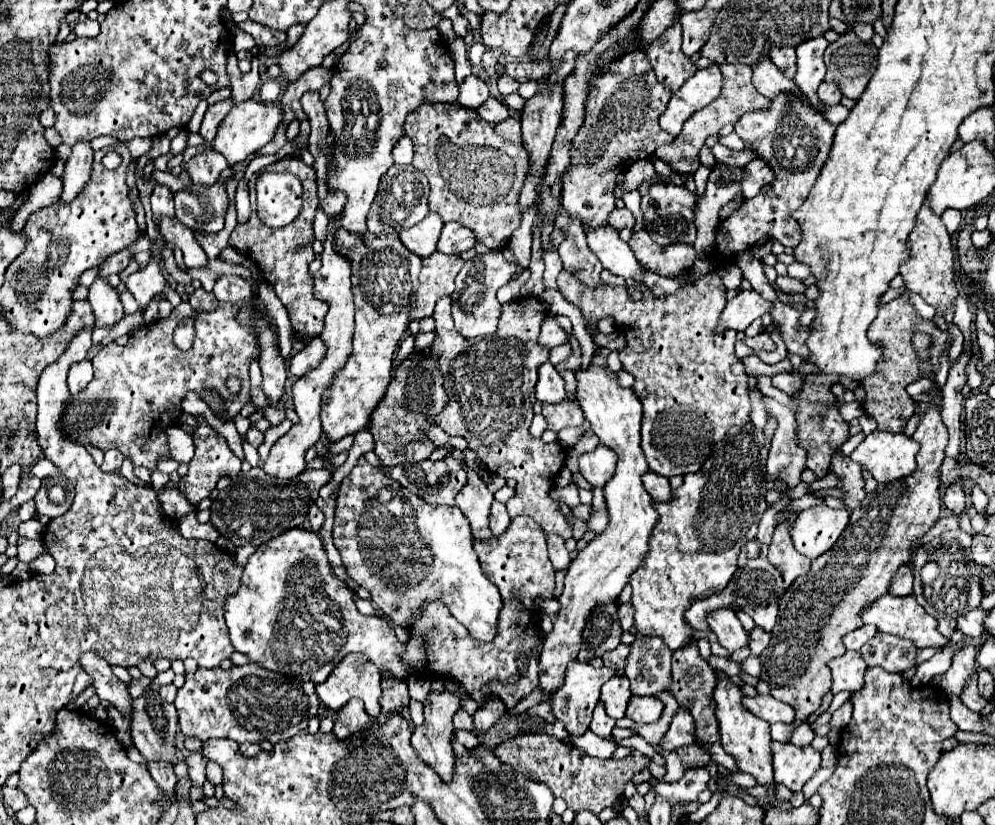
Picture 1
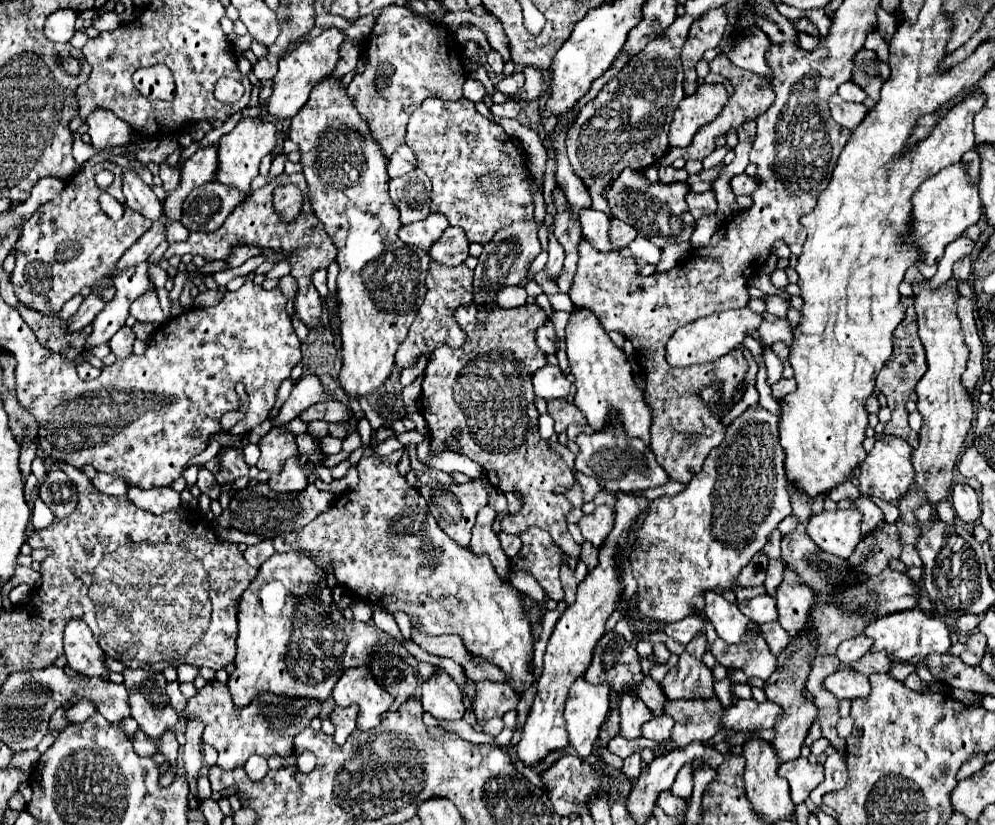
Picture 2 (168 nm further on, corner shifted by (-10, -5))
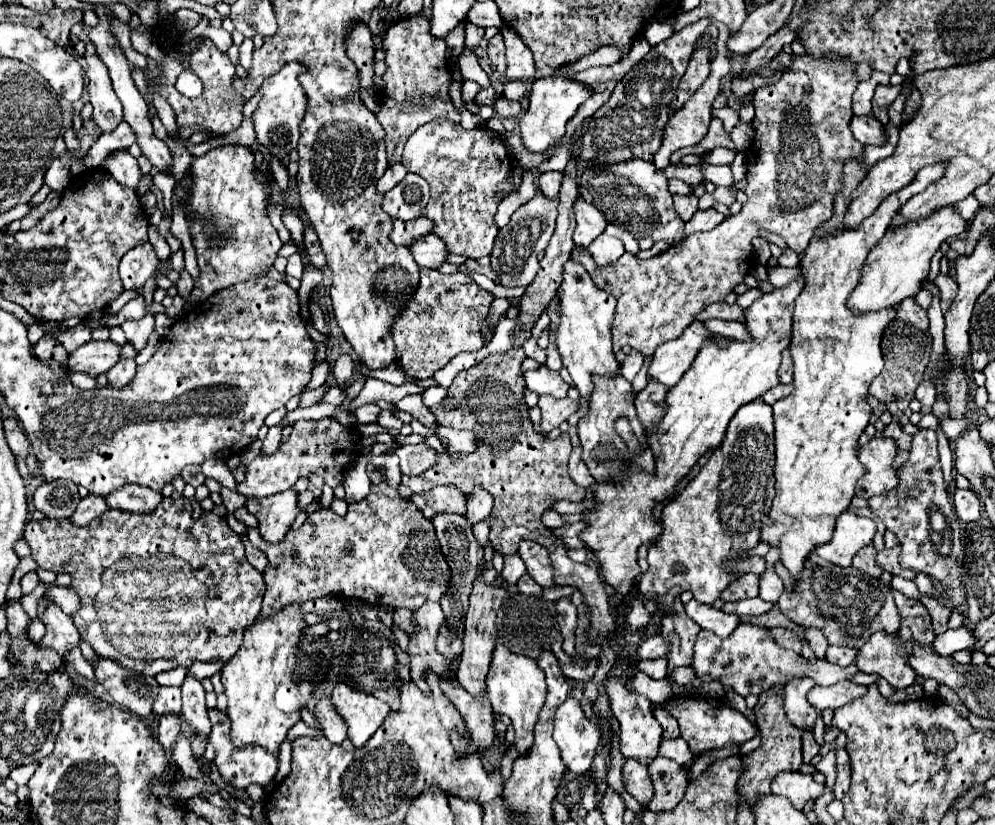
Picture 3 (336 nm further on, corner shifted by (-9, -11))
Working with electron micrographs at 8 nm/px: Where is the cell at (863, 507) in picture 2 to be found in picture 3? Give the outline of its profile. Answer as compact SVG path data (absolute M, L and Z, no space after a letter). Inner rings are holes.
M870 544L868 548L862 548L856 556L854 556L854 564L852 564L856 570L862 570L874 578L878 578L882 574L882 568L876 564L876 550L874 546Z

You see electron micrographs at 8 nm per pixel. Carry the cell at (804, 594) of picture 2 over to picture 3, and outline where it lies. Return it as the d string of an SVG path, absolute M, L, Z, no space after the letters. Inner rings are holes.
M792 680L792 684L786 686L784 696L784 712L788 722L804 732L812 730L816 718L820 716L820 712L816 712L816 708L812 708L806 700L806 694L812 686L812 680Z

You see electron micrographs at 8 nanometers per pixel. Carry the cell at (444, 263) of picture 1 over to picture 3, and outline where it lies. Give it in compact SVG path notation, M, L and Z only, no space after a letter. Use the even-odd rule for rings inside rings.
M420 268L420 274L422 274L420 284L418 284L414 296L408 300L408 304L396 316L396 320L392 322L390 328L392 328L392 340L396 344L396 360L402 366L402 370L410 378L426 380L426 378L432 378L436 370L444 368L456 354L474 352L484 346L480 324L486 320L488 308L490 308L490 302L494 300L494 296L490 292L482 290L470 276L460 274L460 272L440 274L438 270Z

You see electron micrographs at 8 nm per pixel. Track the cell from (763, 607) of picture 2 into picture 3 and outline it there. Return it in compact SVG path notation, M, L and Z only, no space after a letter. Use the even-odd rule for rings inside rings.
M750 598L750 600L738 600L732 602L732 614L736 616L758 616L768 610L772 610L772 602L764 602L762 598Z

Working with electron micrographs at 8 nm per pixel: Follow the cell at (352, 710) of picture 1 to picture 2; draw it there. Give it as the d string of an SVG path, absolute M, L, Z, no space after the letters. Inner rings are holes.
M347 706L347 708L335 708L329 716L329 720L335 724L335 742L345 744L349 734L357 730L357 706Z

